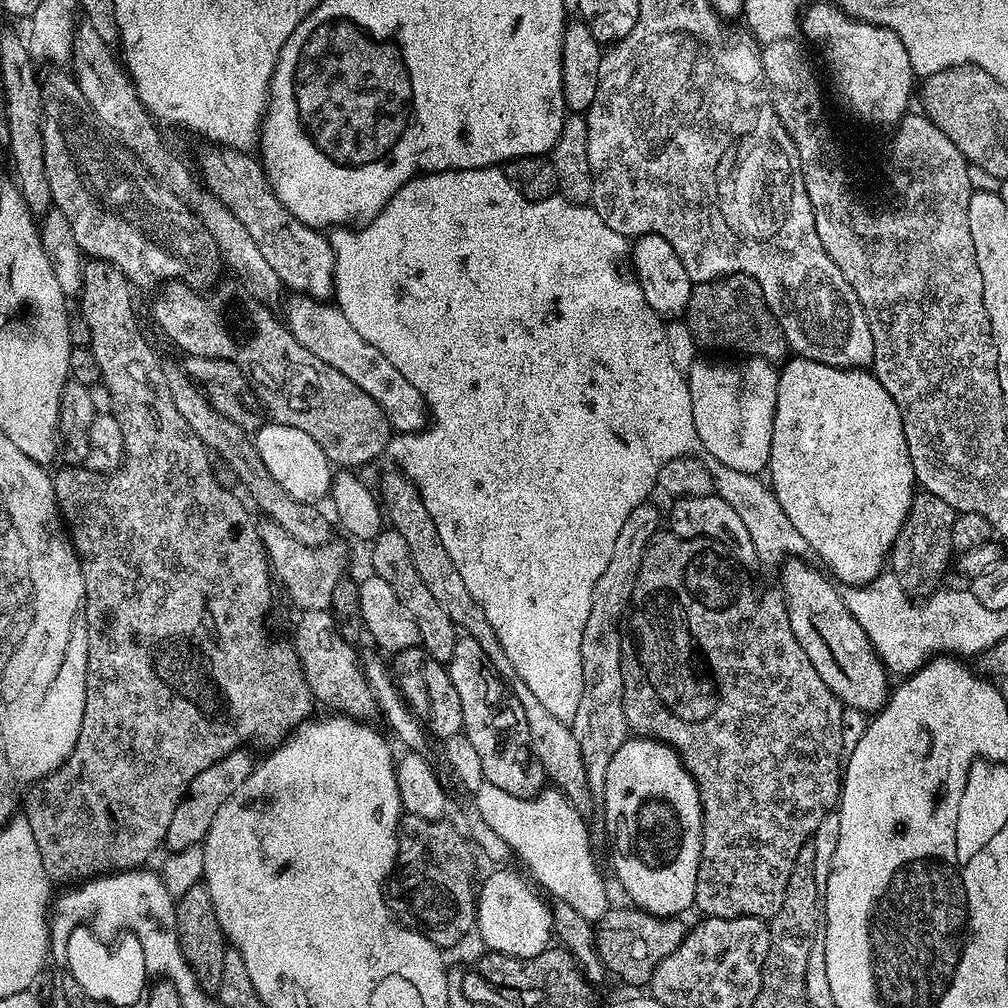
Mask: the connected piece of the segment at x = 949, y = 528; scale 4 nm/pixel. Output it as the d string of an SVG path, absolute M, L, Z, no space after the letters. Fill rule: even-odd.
M920 490L913 496L906 522L902 526L902 530L898 530L898 538L892 543L890 553L891 571L899 576L909 589L924 588L927 584L934 583L947 570L948 558L954 554L950 533L954 530L957 515L954 509L946 506L946 502L942 502L942 498L938 498L934 494Z

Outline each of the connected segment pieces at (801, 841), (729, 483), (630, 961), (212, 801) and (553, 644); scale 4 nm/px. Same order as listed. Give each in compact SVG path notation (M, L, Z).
M670 530L657 531L644 548L642 566L638 566L632 591L632 603L622 628L622 678L626 689L624 713L629 729L637 737L660 740L672 747L698 786L704 825L695 907L701 908L705 917L775 916L782 906L782 898L786 898L786 882L790 882L790 870L794 870L794 862L802 846L809 843L818 830L818 822L822 822L822 818L826 818L826 814L837 807L842 783L842 765L846 760L845 705L841 704L830 686L822 682L818 670L814 670L810 658L806 658L806 650L798 646L798 638L794 638L794 630L790 630L788 606L784 602L783 592L776 586L756 588L752 575L717 540L706 540L702 536L682 538L675 536Z
M705 455L703 461L712 475L715 495L730 502L730 506L734 506L738 518L742 518L743 524L746 525L746 531L754 542L757 557L763 563L765 560L768 564L777 563L776 565L779 565L789 558L796 558L804 554L800 552L807 553L809 551L806 538L802 538L802 534L798 534L798 530L794 530L790 518L786 518L786 510L782 510L771 487L759 475L742 470L730 470L730 466L718 462L718 458L713 456Z
M635 906L627 907L609 907L608 912L594 922L596 952L605 969L611 975L613 972L622 983L647 985L658 962L662 962L666 954L674 954L684 941L686 924L675 916L652 916Z
M237 750L214 762L214 766L202 770L202 774L198 774L198 778L190 782L182 802L178 802L178 810L174 810L174 818L170 818L170 826L166 830L164 839L167 851L178 852L186 850L187 847L203 845L206 834L210 830L210 822L214 822L222 802L226 802L226 798L230 798L230 794L234 794L234 790L238 790L238 786L242 786L246 778L250 778L253 767L254 759L252 760L248 750Z
M499 167L471 168L470 170L458 170L452 172L426 172L413 176L410 182L406 182L392 196L392 200L384 207L370 223L363 226L346 226L341 229L343 236L332 236L330 243L332 251L336 253L336 265L334 266L334 303L340 309L346 322L354 324L364 337L372 341L374 350L382 350L390 358L390 366L424 395L424 402L430 413L430 426L424 427L422 431L415 434L396 434L388 443L386 449L387 459L397 460L400 463L399 471L407 476L416 485L416 491L420 494L420 501L426 506L428 517L431 518L438 530L438 538L442 538L442 546L446 546L446 554L450 554L450 562L462 574L462 582L466 582L466 590L470 590L474 602L482 606L482 614L486 614L486 622L494 626L494 634L498 634L498 642L502 642L502 650L510 662L514 662L514 670L518 670L518 678L530 686L531 692L537 696L538 702L546 706L553 716L555 712L568 712L568 704L578 704L580 697L580 647L582 646L582 630L586 630L586 618L590 618L590 602L594 594L594 582L602 578L602 570L606 570L606 562L610 562L610 554L614 554L614 542L618 542L618 533L626 518L630 518L630 510L634 510L639 504L645 503L648 496L657 487L660 471L666 462L670 462L679 456L699 457L704 452L702 438L698 438L698 430L694 430L694 410L690 402L690 390L688 389L688 378L685 373L674 366L670 358L670 346L668 345L668 329L665 321L646 302L646 298L640 289L640 283L631 275L624 276L620 269L620 263L627 261L630 256L629 237L618 234L598 218L596 209L588 204L575 204L564 199L559 194L547 196L545 200L528 200L525 196L508 181L507 171Z

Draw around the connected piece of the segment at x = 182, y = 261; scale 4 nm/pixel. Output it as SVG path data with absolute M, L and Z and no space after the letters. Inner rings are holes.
M52 71L56 72L43 77L40 90L44 99L42 144L46 154L46 174L53 205L66 214L81 252L94 260L109 260L136 286L160 280L189 284L194 290L211 289L222 269L222 257L214 238L210 238L188 205L183 204L170 189L157 184L133 152L112 135L98 114L94 114L90 102L86 102L86 94L82 94L75 79L67 71Z

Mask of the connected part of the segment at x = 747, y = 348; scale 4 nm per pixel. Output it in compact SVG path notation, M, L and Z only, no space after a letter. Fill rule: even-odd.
M744 272L693 284L686 323L701 349L725 348L728 352L740 352L736 354L744 358L769 362L789 359L790 349L784 331L780 328L775 314L769 310L764 291L754 278Z

